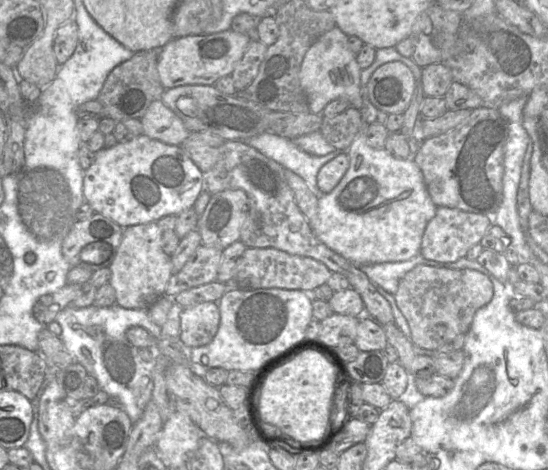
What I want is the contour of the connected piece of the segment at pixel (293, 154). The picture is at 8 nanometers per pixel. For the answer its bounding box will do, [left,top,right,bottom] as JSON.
[243,132,347,199]

